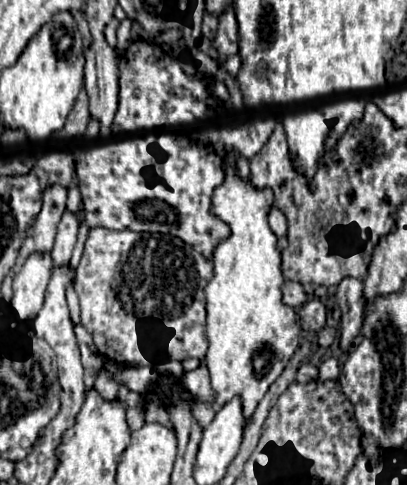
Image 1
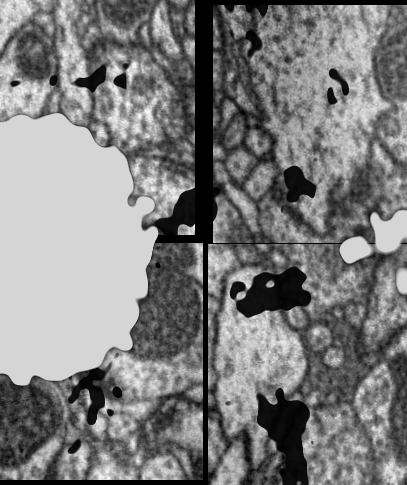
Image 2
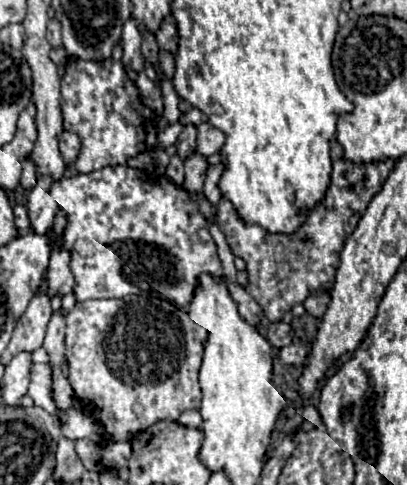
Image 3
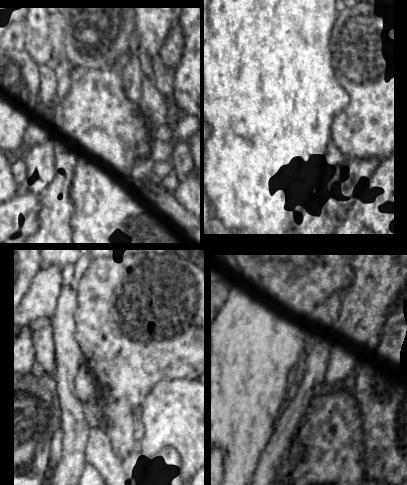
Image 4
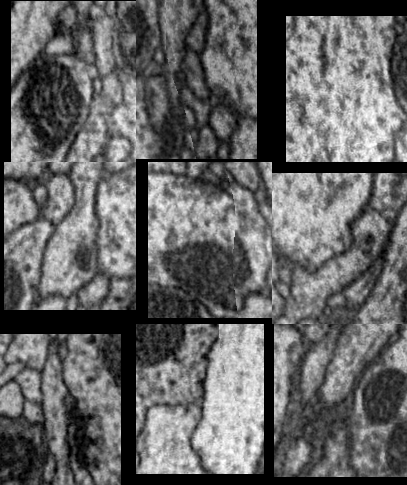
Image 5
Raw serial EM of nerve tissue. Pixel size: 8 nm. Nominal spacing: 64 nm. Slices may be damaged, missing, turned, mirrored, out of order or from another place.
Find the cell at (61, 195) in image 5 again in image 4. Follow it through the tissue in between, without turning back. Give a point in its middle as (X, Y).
(40, 161)

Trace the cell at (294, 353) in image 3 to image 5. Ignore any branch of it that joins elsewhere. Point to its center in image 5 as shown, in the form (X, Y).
(315, 331)

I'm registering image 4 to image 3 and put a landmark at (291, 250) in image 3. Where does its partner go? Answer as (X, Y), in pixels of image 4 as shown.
(297, 266)

